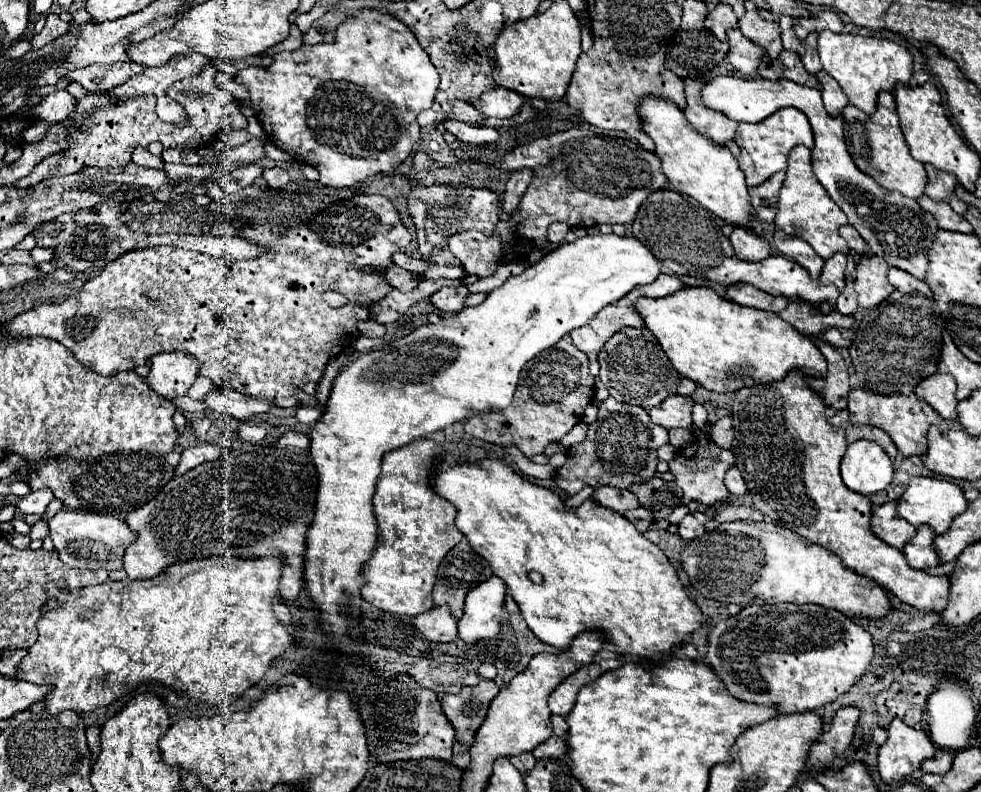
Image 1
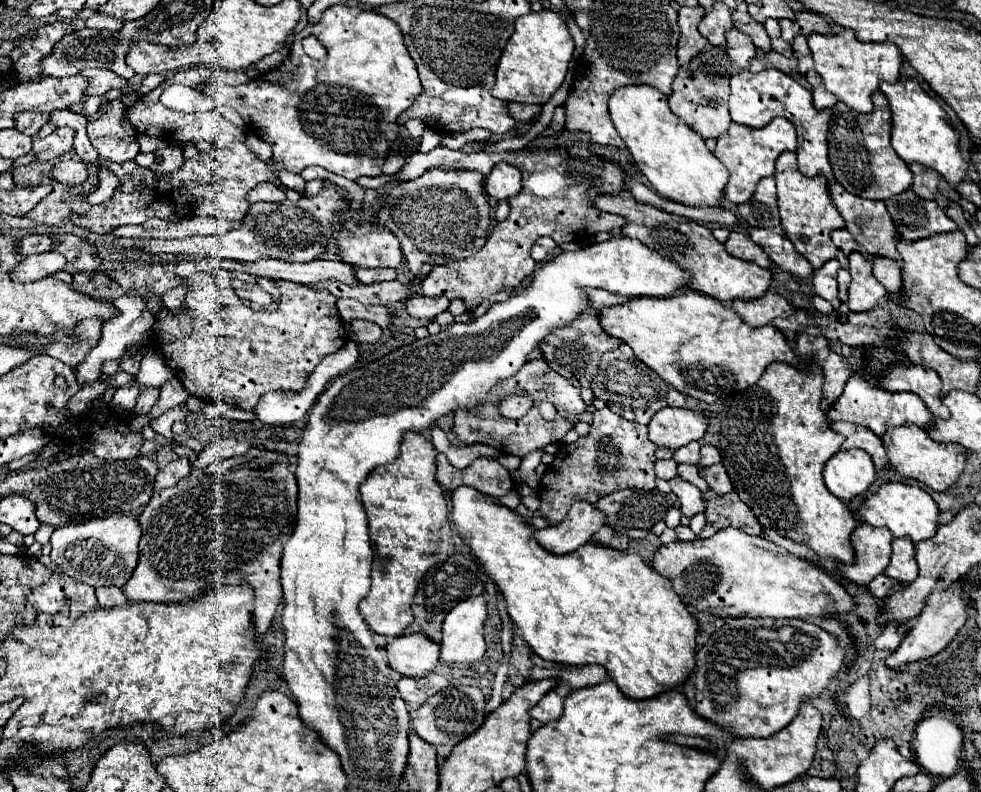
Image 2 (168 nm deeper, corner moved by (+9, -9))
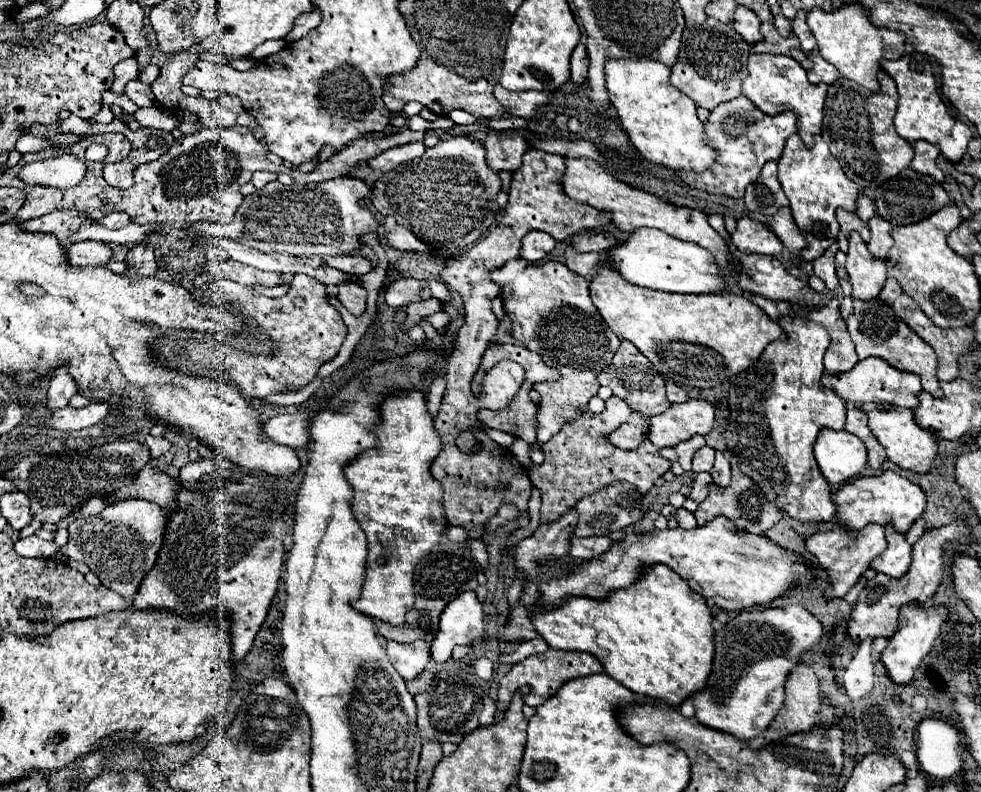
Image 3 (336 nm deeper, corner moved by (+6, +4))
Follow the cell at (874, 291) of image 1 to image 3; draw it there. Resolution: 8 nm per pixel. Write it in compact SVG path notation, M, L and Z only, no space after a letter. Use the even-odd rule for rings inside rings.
M854 231L850 235L850 249L846 253L846 271L852 283L852 297L870 301L878 297L886 281L886 263L874 257L862 237Z

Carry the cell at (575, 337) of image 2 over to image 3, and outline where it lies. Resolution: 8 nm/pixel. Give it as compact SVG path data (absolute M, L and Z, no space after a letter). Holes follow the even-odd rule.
M512 259L492 271L490 277L500 285L500 297L512 323L514 343L538 353L548 367L560 373L560 381L544 381L534 387L542 397L536 417L536 443L542 445L574 417L572 405L586 407L590 397L598 393L600 383L596 375L610 365L620 347L620 339L594 307L588 293L588 279L578 277L562 263L548 261L534 265L524 259Z

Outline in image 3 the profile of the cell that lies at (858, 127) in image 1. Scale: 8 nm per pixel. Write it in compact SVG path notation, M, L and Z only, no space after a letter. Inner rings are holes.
M880 71L880 91L876 93L842 77L828 85L822 137L828 143L830 153L842 165L844 173L862 189L872 189L872 185L882 185L886 179L896 177L900 169L906 169L914 157L912 145L894 129L892 119L896 105L896 83L884 71Z

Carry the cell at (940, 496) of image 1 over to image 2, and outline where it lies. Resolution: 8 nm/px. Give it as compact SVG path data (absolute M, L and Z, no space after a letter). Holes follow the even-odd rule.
M889 482L879 488L877 494L873 494L859 510L857 518L871 524L871 526L885 526L893 532L895 538L909 536L915 544L923 542L927 538L933 538L939 530L939 506L937 502L919 486Z

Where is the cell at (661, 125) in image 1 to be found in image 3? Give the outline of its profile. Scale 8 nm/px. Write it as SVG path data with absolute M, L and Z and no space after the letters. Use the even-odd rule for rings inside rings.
M608 59L606 67L606 91L614 105L622 127L640 155L666 169L692 169L702 173L714 163L716 151L708 145L702 129L702 121L696 117L696 105L690 97L680 93L670 83L670 67L660 61L640 59Z

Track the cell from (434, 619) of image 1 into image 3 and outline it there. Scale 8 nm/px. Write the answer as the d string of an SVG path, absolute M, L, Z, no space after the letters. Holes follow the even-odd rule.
M388 641L386 653L404 681L412 681L414 677L418 677L430 661L430 645L426 641L414 641L410 645Z

